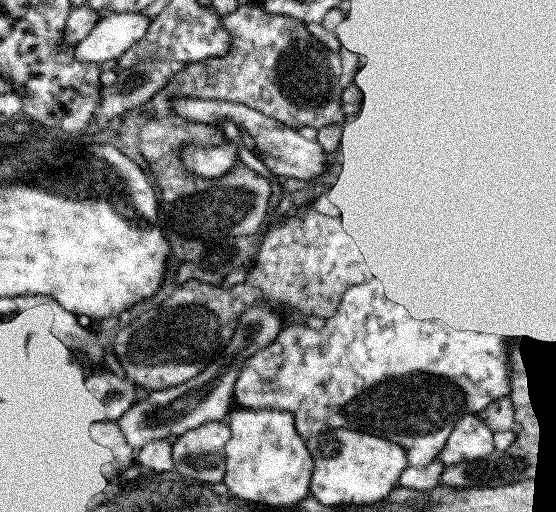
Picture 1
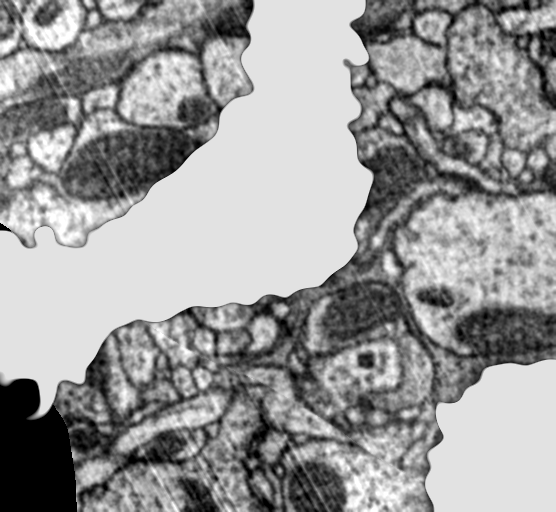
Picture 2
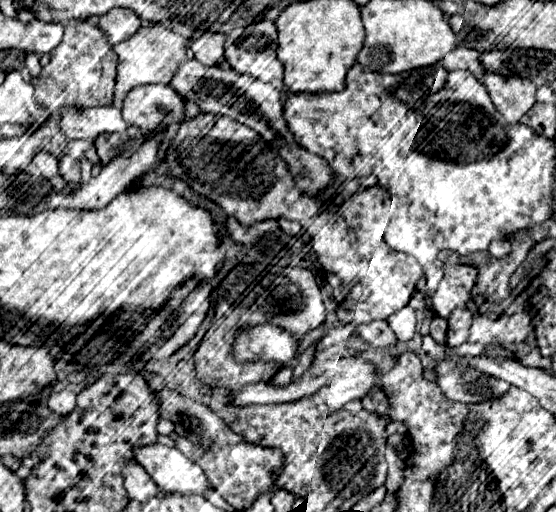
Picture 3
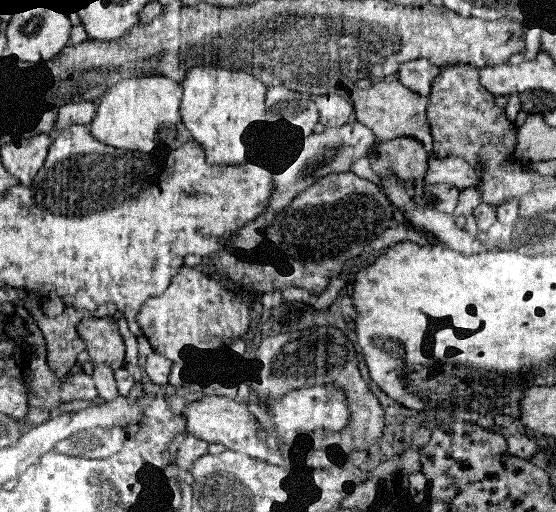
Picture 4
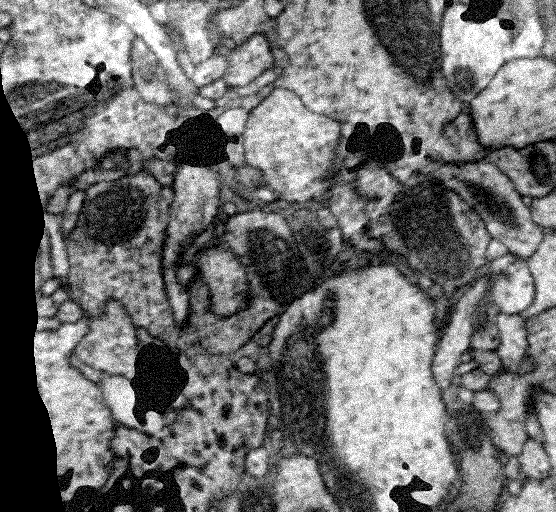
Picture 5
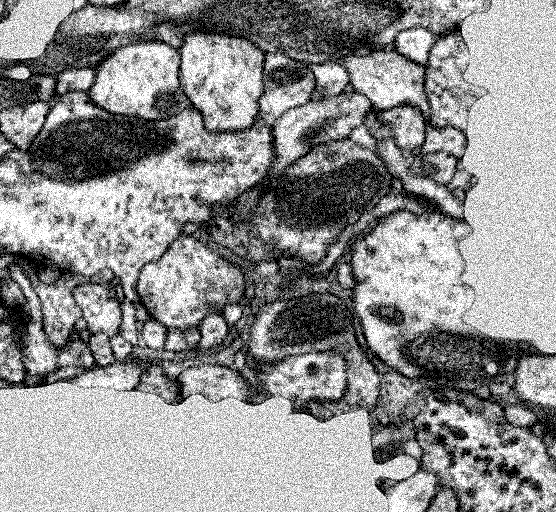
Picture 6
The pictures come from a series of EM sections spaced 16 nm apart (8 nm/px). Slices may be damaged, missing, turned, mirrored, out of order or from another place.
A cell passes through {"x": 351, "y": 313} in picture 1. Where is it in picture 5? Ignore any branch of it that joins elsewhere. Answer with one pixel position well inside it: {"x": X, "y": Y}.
{"x": 359, "y": 51}

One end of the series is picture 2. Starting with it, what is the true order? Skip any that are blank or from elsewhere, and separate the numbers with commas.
2, 6, 4, 5, 3, 1

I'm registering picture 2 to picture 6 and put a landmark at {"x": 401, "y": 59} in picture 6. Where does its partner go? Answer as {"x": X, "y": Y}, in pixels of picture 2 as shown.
{"x": 421, "y": 42}

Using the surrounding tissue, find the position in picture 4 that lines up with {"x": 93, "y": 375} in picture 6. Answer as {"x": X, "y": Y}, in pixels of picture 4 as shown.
{"x": 97, "y": 409}

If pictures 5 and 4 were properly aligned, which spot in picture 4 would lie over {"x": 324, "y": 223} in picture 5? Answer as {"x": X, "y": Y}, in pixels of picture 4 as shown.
{"x": 276, "y": 301}

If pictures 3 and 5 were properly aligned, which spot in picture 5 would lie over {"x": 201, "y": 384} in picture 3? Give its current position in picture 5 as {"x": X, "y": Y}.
{"x": 207, "y": 352}

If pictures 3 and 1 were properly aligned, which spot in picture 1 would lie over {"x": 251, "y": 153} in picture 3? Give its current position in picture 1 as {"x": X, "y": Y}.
{"x": 198, "y": 351}

